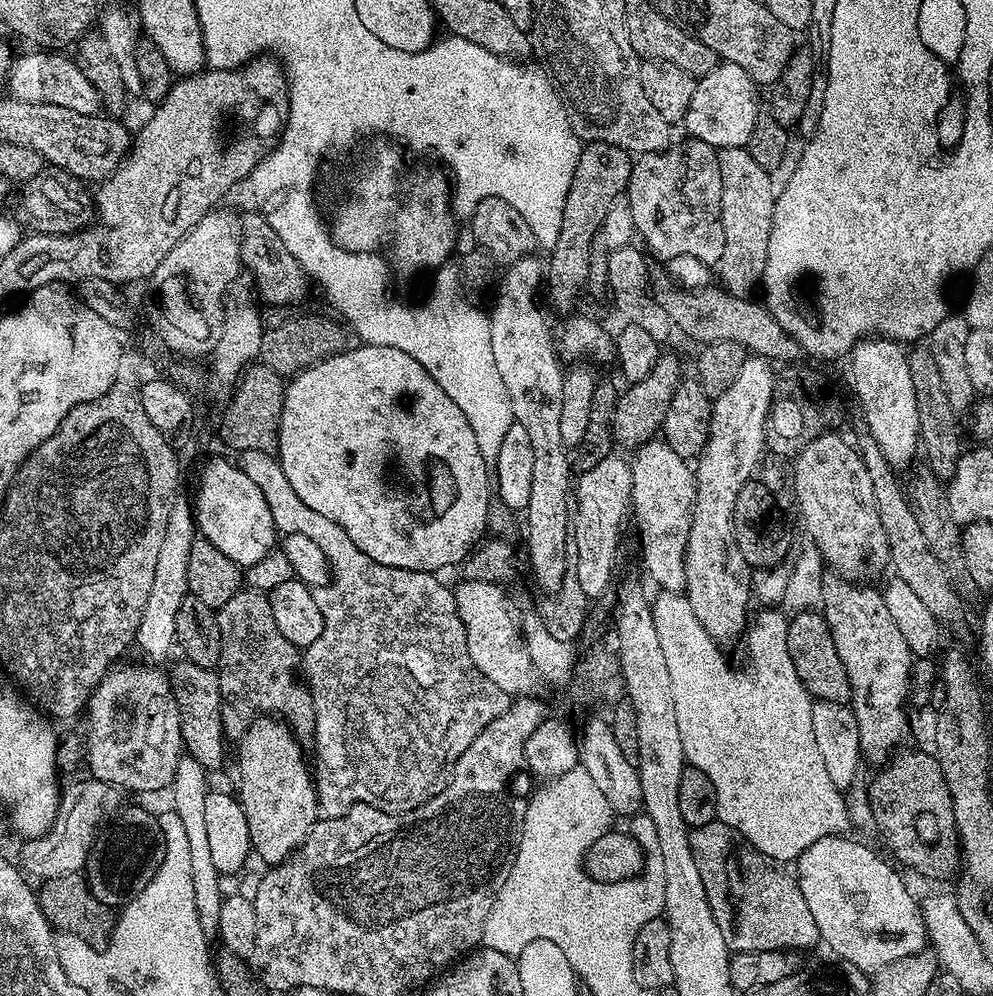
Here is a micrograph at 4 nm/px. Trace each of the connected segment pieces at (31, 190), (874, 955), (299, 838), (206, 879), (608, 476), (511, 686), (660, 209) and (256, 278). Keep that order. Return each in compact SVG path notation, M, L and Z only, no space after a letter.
M47 165L28 183L23 190L15 219L19 225L33 233L69 235L87 229L95 215L94 200L90 192L84 190L83 181L61 168Z
M844 834L818 838L814 846L807 848L794 861L794 877L814 914L821 941L828 943L840 960L874 974L882 966L902 956L916 956L925 951L928 932L924 929L924 915L920 913L920 904L908 893L903 878L899 876L901 873L887 859L884 861L874 849L867 848L856 840L847 840L848 838Z
M265 714L252 721L238 741L240 747L240 792L238 799L246 814L246 826L250 826L252 852L265 860L265 865L283 864L293 852L303 845L304 839L316 825L318 801L316 781L310 771L310 764L304 761L301 741L297 740L291 728L279 718Z
M181 755L170 785L170 793L172 792L170 808L178 814L178 818L182 818L182 827L186 829L186 842L190 846L190 878L194 878L194 906L198 910L198 922L202 926L202 934L207 938L216 938L220 934L218 917L222 914L225 893L220 892L222 873L214 866L206 835L204 807L210 791L208 776L209 773L192 756Z
M619 454L602 458L594 470L579 473L574 484L574 515L570 520L570 540L574 545L574 570L578 574L579 585L590 598L600 596L612 584L612 571L616 568L616 547L620 544L620 527L624 515L628 516L632 507L631 463Z
M465 580L455 585L456 609L466 630L466 646L474 666L498 686L509 698L531 696L537 690L538 673L530 658L526 639L526 624L520 621L520 608L516 600L507 592L507 587L488 580Z
M684 138L681 144L673 143L662 152L648 152L633 163L626 199L634 214L636 236L648 243L647 251L657 256L657 261L667 262L678 254L690 254L709 266L719 265L726 234L722 234L722 170L717 149L706 142Z
M259 214L243 217L240 226L240 259L246 272L252 275L251 283L257 297L265 305L291 310L295 304L307 298L310 281L298 258L294 258L294 254L282 246L282 238L270 230L270 222L266 222Z

